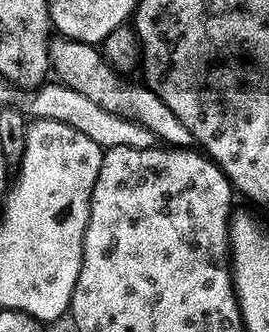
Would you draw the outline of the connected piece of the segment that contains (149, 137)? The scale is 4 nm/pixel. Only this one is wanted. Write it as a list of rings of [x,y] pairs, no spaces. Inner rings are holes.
[[[47,81],[41,87],[34,88],[25,96],[24,111],[30,119],[51,119],[64,121],[64,125],[72,125],[72,129],[80,129],[84,137],[96,141],[103,149],[108,147],[131,147],[132,149],[148,149],[155,146],[154,135],[147,127],[136,121],[128,121],[124,117],[116,117],[116,113],[108,113],[108,109],[100,109],[96,101],[88,101],[84,93],[76,93],[76,89],[66,87],[57,81]]]

